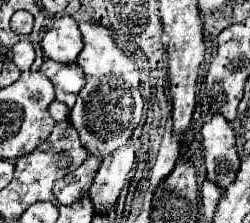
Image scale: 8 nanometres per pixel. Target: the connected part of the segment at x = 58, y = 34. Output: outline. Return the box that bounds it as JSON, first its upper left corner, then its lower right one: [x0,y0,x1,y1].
[42,16,82,64]

